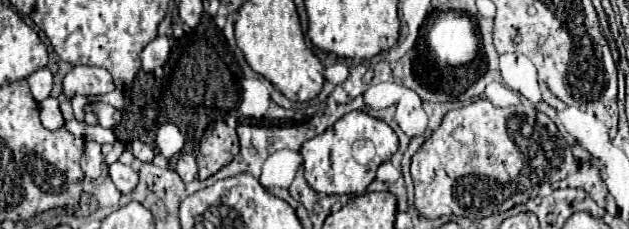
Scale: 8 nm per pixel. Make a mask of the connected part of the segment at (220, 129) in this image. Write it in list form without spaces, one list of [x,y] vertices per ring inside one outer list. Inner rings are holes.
[[[221,120],[209,124],[197,152],[199,180],[213,176],[217,170],[229,164],[237,154],[239,154],[239,138],[235,128],[227,126]]]

